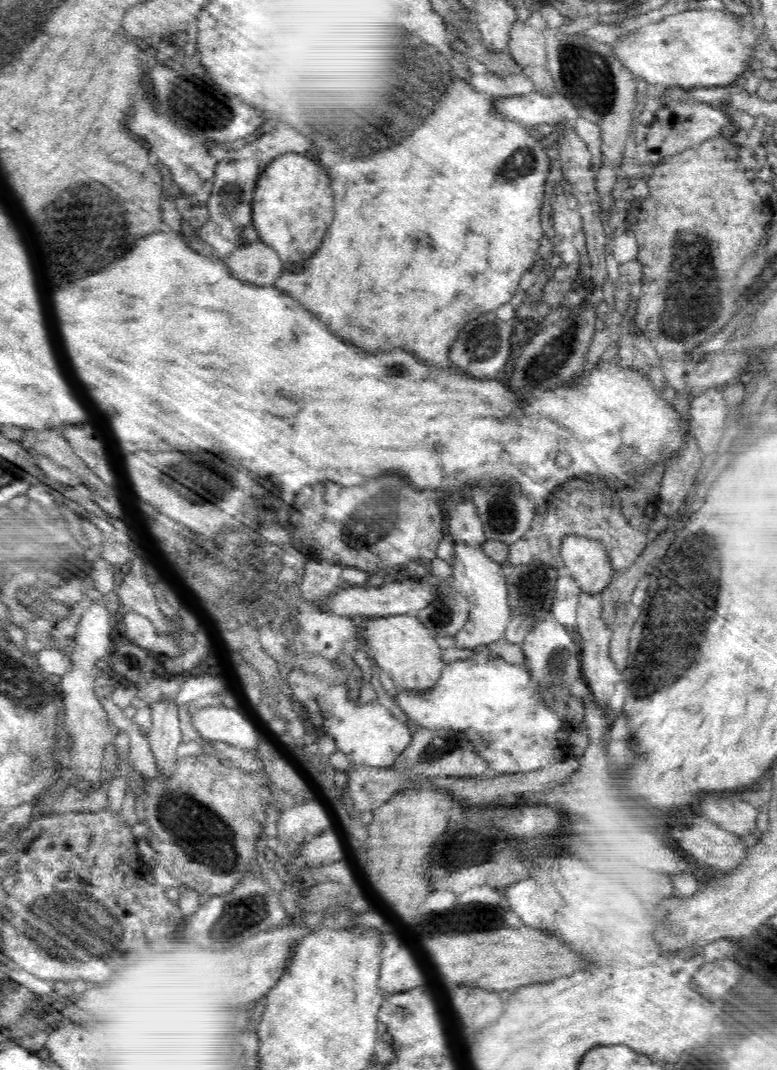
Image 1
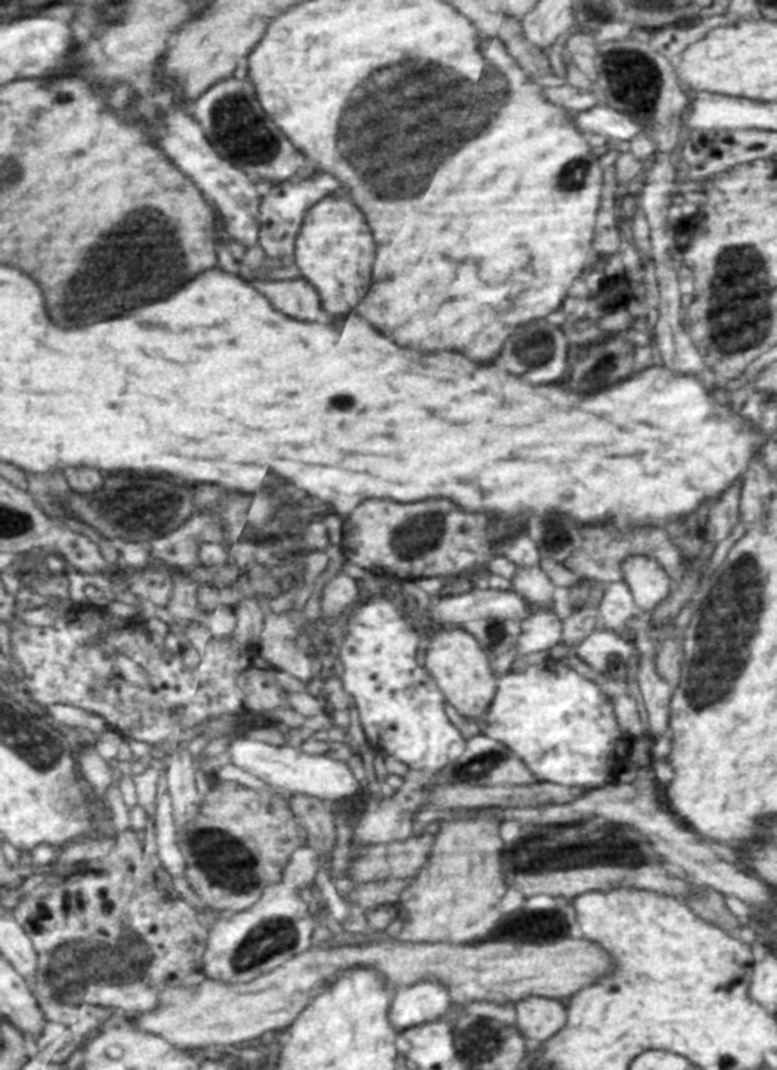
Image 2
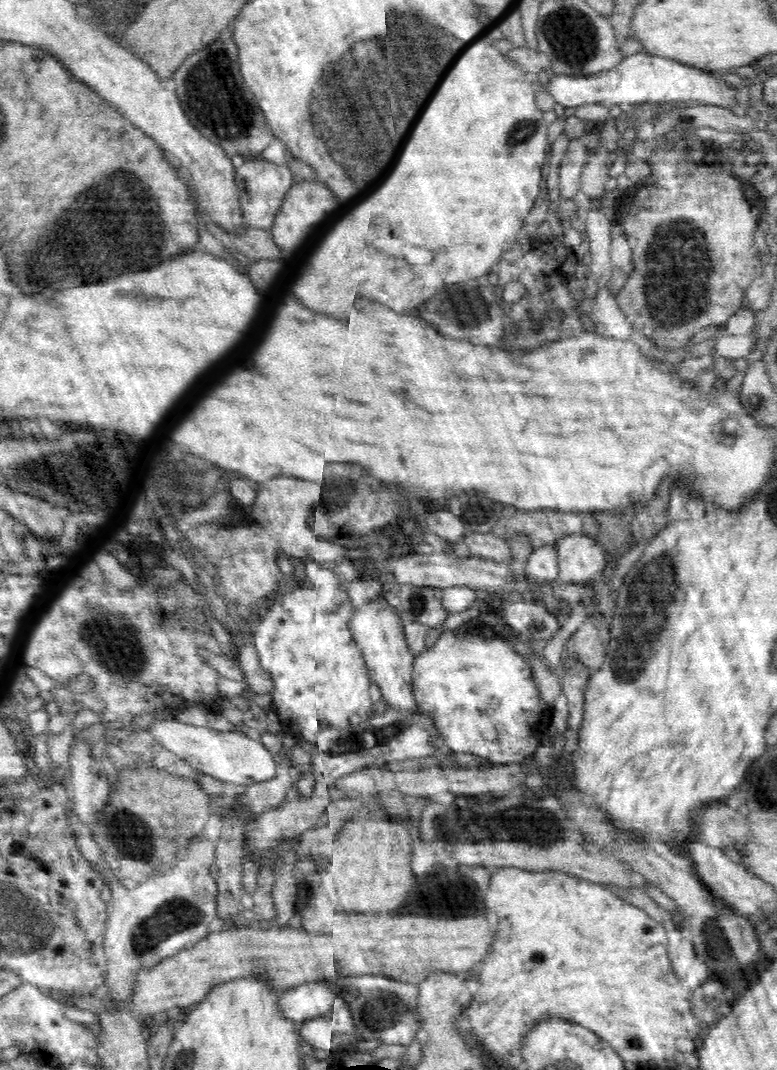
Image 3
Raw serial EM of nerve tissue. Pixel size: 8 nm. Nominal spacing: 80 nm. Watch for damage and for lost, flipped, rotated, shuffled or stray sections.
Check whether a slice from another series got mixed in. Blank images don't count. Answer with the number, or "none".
none

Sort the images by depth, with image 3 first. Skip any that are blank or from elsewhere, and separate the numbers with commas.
3, 2, 1

